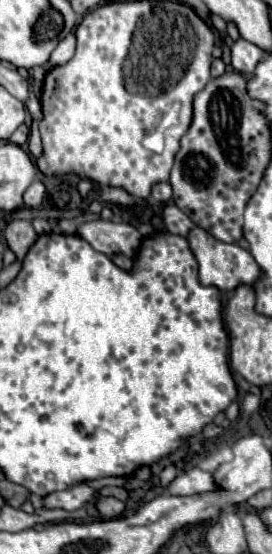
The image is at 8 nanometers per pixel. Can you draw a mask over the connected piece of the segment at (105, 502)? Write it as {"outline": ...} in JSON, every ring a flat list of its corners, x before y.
{"outline":[[98,498,96,508,102,512,104,518,122,518,126,512,126,504,118,498]]}

